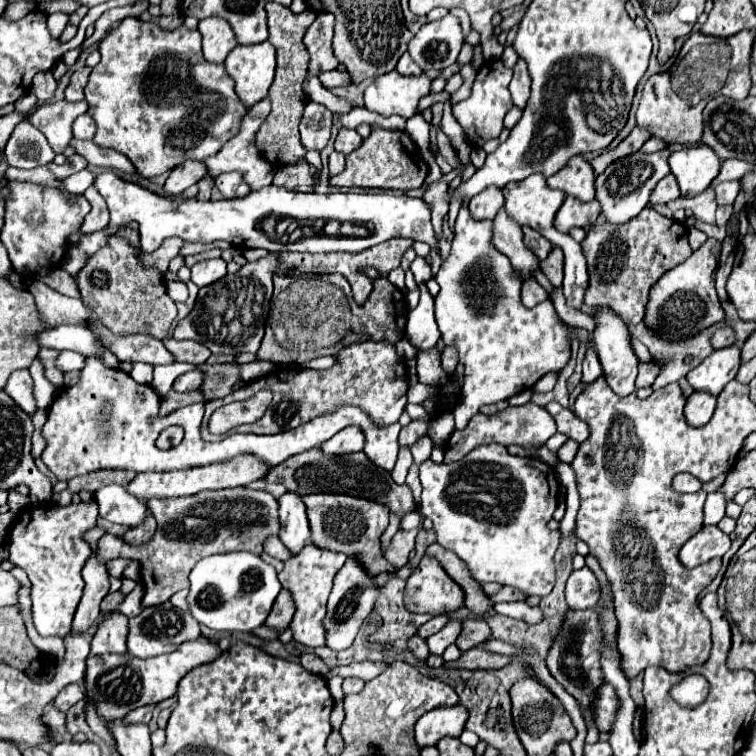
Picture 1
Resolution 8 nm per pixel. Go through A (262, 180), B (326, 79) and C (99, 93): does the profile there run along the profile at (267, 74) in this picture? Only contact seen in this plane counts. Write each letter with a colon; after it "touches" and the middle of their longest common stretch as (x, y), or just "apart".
A: touches (258, 102)
B: apart
C: touches (234, 87)

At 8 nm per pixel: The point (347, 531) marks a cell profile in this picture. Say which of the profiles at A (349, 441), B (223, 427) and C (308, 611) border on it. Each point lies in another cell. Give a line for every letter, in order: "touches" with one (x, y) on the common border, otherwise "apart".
A: apart
B: apart
C: touches (329, 550)

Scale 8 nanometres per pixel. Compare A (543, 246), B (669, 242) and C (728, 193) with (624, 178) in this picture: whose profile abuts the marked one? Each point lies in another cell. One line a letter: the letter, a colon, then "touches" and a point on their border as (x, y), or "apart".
A: apart
B: touches (629, 219)
C: apart

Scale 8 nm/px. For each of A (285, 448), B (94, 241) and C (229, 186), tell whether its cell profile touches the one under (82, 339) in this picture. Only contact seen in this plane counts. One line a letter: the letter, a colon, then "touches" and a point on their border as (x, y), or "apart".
A: touches (101, 361)
B: apart
C: apart

